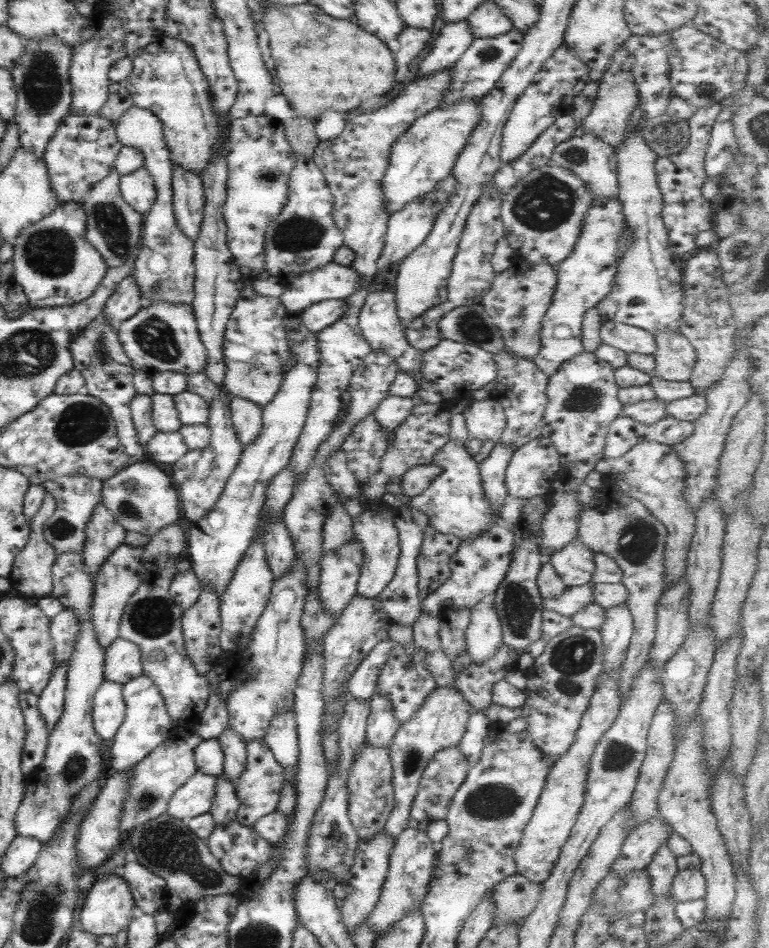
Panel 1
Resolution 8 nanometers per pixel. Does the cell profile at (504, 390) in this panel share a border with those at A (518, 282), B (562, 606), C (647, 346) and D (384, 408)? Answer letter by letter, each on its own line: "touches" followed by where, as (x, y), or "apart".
A: touches (521, 358)
B: apart
C: apart
D: apart

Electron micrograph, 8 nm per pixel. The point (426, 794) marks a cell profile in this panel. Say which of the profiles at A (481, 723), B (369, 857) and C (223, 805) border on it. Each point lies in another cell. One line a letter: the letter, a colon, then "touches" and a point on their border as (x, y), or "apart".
A: touches (462, 755)
B: apart
C: apart

